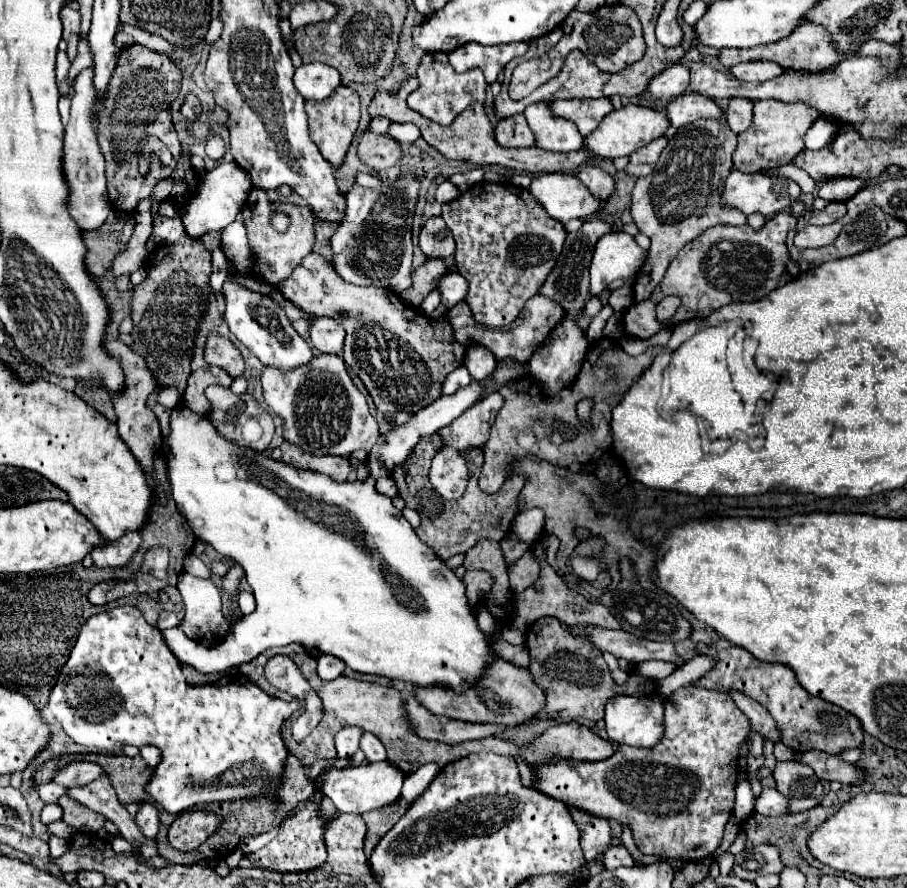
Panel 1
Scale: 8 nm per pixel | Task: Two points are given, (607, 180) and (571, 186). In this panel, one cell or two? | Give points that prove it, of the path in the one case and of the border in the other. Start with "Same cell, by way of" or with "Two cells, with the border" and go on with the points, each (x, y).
Two cells, with the border (575, 173), (584, 183), (584, 186), (587, 186), (588, 190), (596, 198), (601, 198), (604, 202)

